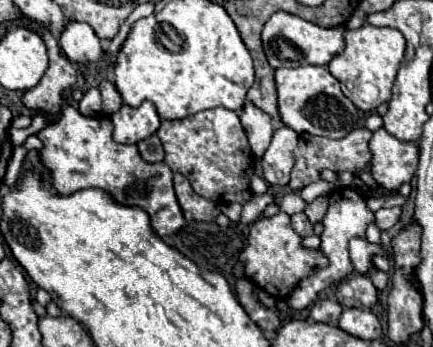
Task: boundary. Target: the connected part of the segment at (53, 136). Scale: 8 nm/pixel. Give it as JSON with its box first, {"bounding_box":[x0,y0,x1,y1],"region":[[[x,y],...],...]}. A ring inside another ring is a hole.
{"bounding_box":[37,106,185,238],"region":[[[65,106],[61,110],[59,120],[53,122],[51,126],[47,126],[45,130],[41,130],[37,136],[43,142],[43,148],[39,150],[41,162],[51,170],[51,184],[57,190],[57,194],[69,196],[71,192],[77,192],[77,190],[101,188],[121,206],[143,208],[151,218],[153,232],[161,238],[171,236],[185,224],[185,218],[181,214],[181,208],[179,208],[175,192],[173,192],[173,172],[169,170],[169,166],[165,162],[155,162],[155,164],[145,162],[135,144],[117,144],[113,140],[113,124],[111,124],[109,116],[107,118],[105,116],[83,116],[83,114],[79,114],[77,108]]]}

